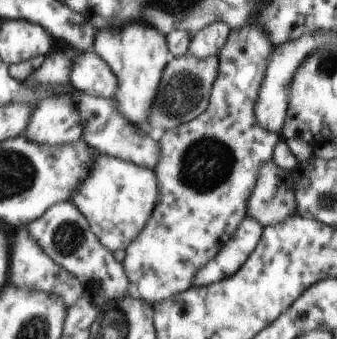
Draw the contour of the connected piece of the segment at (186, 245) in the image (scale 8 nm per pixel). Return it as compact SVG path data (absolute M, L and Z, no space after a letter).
M244 26L244 28L238 28L238 30L231 30L229 32L228 40L225 42L222 50L218 54L218 76L214 80L214 84L211 86L210 98L208 108L204 110L204 114L196 116L194 120L190 122L178 125L176 128L168 129L164 132L164 135L159 140L159 152L160 162L156 164L154 172L158 180L158 202L154 206L154 212L148 220L148 224L144 227L144 230L140 232L133 243L125 250L126 256L123 261L124 272L129 278L132 286L131 295L138 300L145 300L148 304L156 304L156 302L162 302L162 300L168 300L170 296L176 296L179 292L184 292L192 287L194 282L194 276L200 268L204 268L218 252L220 248L230 240L244 217L246 216L246 202L254 190L254 184L256 184L258 170L265 162L273 158L274 146L281 138L279 134L274 132L268 132L266 128L258 126L256 120L256 114L254 114L254 108L256 108L256 102L258 102L258 93L266 74L268 64L270 64L270 56L274 52L275 47L270 42L270 36L264 32L262 26Z

